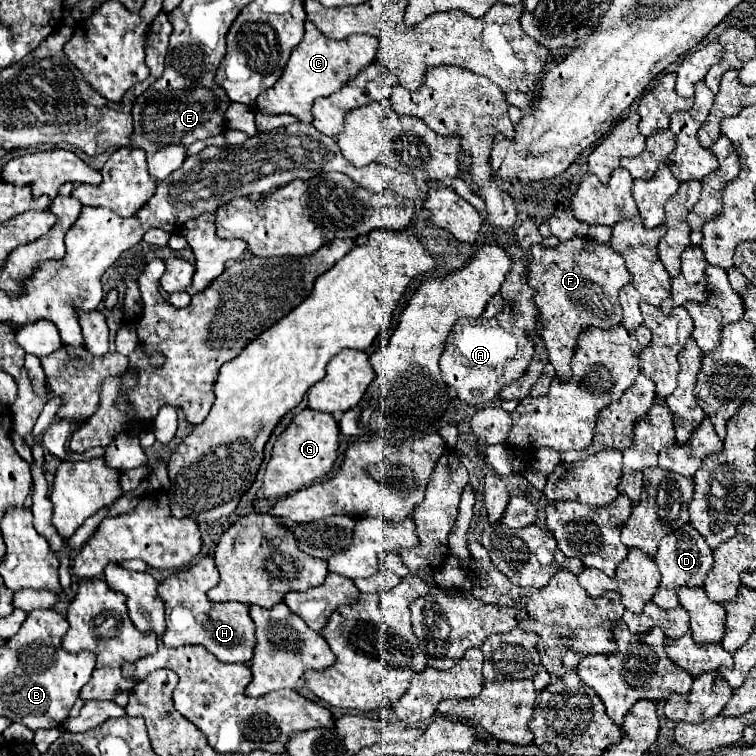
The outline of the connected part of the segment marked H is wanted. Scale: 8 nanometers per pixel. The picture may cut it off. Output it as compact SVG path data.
M204 556L198 564L174 572L160 586L158 592L162 600L168 604L168 620L164 644L170 648L186 646L186 644L202 644L222 662L250 662L256 646L256 628L250 618L248 604L212 604L206 592L218 584L218 570L214 566L212 556Z

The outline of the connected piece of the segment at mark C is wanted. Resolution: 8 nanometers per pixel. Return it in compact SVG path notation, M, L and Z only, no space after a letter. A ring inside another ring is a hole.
M308 20L304 38L298 44L298 48L292 52L284 74L272 88L268 88L268 92L262 92L256 98L254 110L262 114L292 114L298 122L310 124L314 100L330 96L342 86L346 86L350 78L354 80L362 68L372 64L376 46L378 46L378 40L374 36L364 36L364 34L352 34L348 40L340 40L340 42L328 40Z

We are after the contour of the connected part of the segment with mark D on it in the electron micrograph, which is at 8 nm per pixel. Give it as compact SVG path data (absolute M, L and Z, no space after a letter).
M686 524L684 528L680 528L680 532L672 532L668 536L664 536L664 540L660 540L660 548L656 554L656 566L662 574L662 582L660 582L660 590L654 596L656 606L660 606L662 610L672 610L678 606L678 588L686 586L686 588L698 588L704 586L704 580L712 568L712 550L708 548L708 544L704 544L704 538L690 526Z

